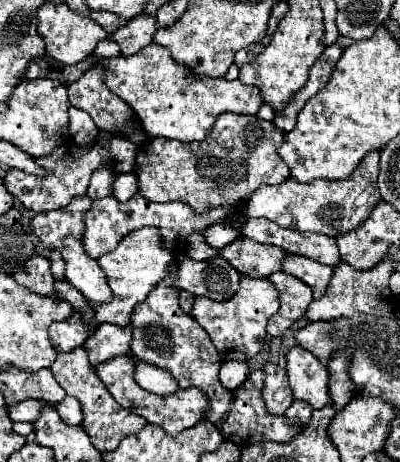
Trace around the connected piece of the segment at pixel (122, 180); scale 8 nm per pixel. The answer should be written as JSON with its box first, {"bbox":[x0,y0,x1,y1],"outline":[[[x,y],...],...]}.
{"bbox":[113,173,137,201],"outline":[[[121,173],[113,183],[113,197],[117,201],[129,201],[137,193],[137,179],[133,173]]]}

